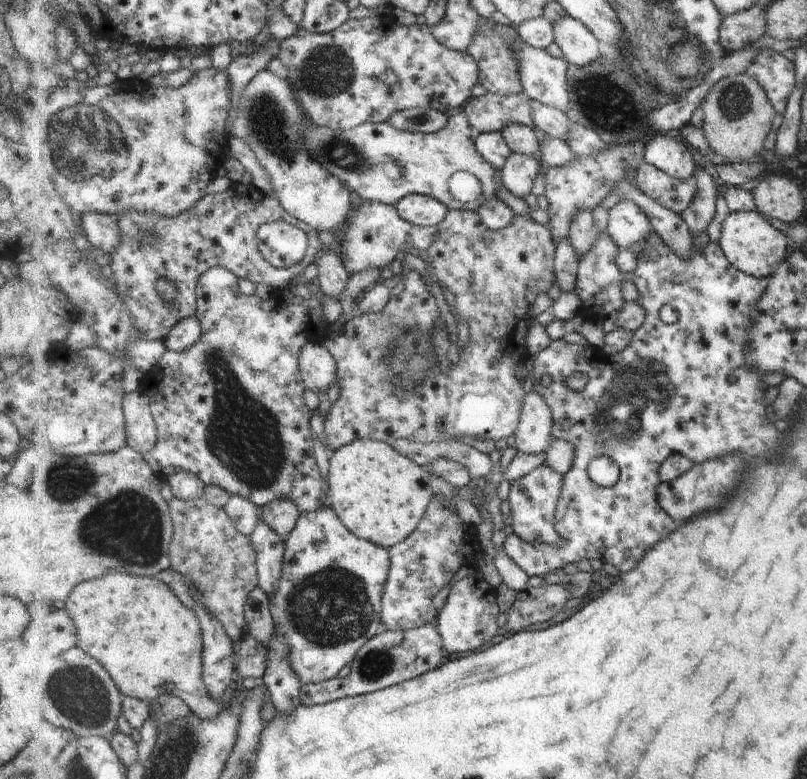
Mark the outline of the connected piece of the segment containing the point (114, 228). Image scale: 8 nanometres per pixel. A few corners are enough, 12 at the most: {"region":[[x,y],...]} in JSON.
{"region":[[100,212],[80,216],[90,244],[112,254],[120,241],[113,216]]}

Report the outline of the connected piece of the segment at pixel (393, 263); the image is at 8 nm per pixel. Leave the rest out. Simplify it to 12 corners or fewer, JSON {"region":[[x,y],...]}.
{"region":[[362,201],[336,249],[350,275],[397,270],[427,252],[439,226]]}

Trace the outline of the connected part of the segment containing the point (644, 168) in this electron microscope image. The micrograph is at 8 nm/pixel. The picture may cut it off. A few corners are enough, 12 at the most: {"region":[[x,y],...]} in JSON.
{"region":[[651,163],[633,177],[646,195],[680,215],[699,195]]}

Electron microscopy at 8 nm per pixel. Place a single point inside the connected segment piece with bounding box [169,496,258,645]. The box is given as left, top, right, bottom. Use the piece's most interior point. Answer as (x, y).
(221, 561)

